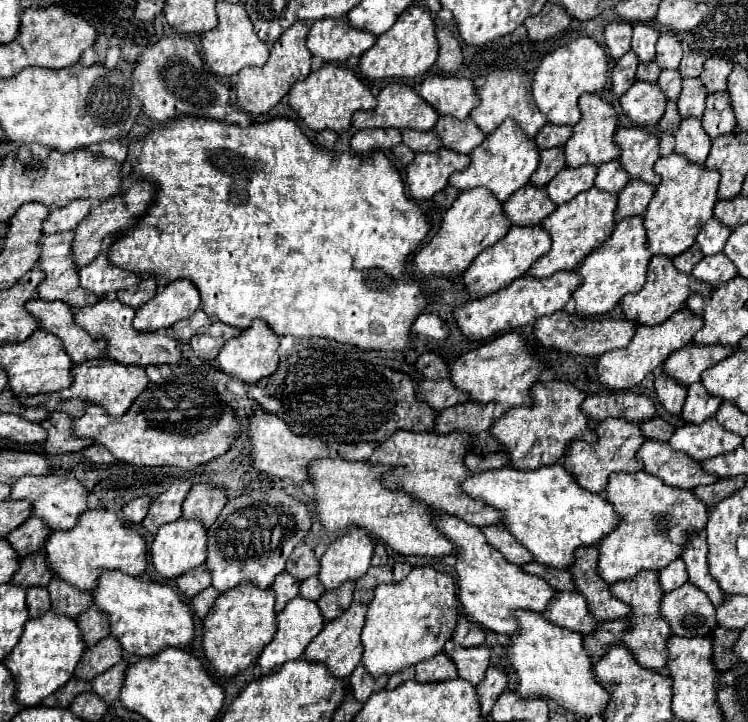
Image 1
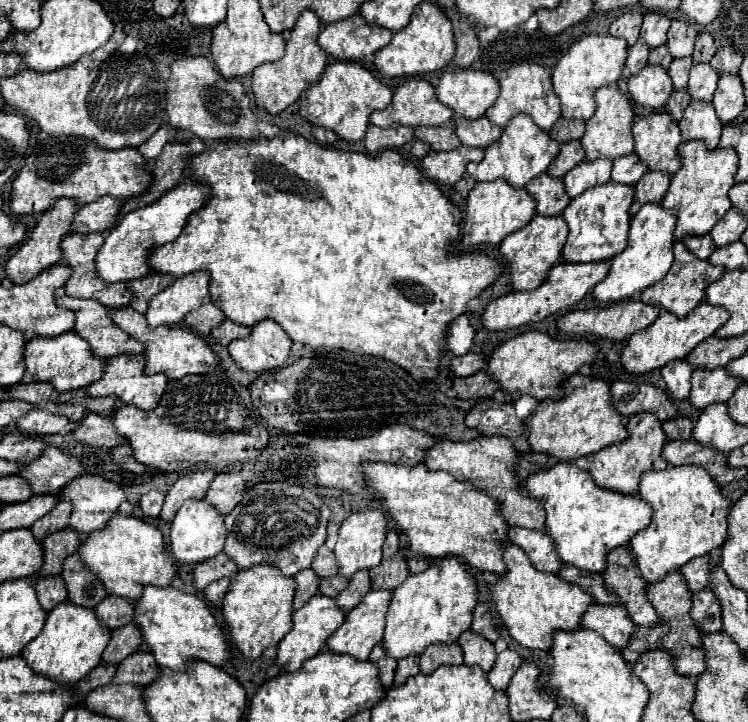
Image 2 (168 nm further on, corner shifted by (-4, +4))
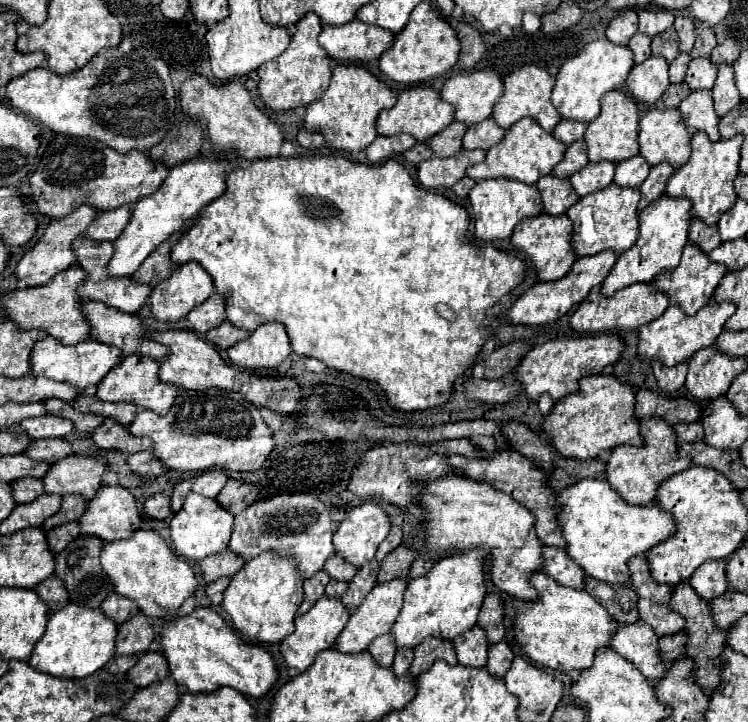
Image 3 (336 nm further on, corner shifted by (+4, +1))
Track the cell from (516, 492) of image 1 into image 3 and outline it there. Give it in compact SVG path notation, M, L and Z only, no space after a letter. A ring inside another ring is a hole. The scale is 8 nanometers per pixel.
M580 480L558 492L558 522L562 536L568 542L568 554L576 560L590 578L608 584L630 584L630 558L646 554L656 544L676 534L674 518L654 506L632 506L628 504L606 480Z

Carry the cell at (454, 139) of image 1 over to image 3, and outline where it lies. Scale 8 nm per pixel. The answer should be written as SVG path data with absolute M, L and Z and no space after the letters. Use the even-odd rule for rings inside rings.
M488 118L488 120L468 128L468 132L464 134L464 148L466 150L474 150L474 148L490 150L504 138L504 134L506 134L506 130L500 128L492 118Z

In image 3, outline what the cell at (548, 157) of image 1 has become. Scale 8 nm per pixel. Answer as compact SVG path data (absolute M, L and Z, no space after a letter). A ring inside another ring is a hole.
M578 140L572 142L566 150L566 156L560 164L556 164L556 168L552 170L554 176L558 178L570 178L574 172L582 170L588 164L588 156L586 156L586 142Z

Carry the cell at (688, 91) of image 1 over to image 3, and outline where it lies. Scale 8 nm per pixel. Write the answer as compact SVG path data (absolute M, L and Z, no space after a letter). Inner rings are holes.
M710 56L694 58L686 72L686 84L692 90L704 90L704 88L710 90L714 86L716 76L718 76L718 66L710 60Z

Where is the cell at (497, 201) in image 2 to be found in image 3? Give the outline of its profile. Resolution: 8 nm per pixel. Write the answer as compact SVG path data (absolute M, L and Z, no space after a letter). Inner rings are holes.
M494 178L494 180L478 180L476 186L470 190L470 204L474 214L474 234L480 242L498 242L512 236L514 226L524 220L532 218L536 214L542 214L542 198L536 186L528 186L518 180L510 178Z

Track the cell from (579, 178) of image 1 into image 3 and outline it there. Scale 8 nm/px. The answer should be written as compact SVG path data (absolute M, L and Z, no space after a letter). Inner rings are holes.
M614 162L588 164L580 172L576 172L570 178L570 182L572 182L574 190L578 192L578 196L586 196L586 194L592 194L592 192L602 190L608 184L612 184L614 170L616 170L616 164Z

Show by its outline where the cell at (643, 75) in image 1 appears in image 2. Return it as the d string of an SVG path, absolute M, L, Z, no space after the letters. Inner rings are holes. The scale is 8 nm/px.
M662 45L662 47L656 47L654 51L650 51L650 57L648 57L648 65L662 65L662 69L668 69L672 61L672 55L668 53L668 47Z

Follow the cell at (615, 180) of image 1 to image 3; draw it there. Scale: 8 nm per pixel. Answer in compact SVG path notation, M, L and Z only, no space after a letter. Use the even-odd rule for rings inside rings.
M634 156L628 158L620 164L616 164L616 176L614 176L614 184L618 186L630 186L630 188L638 188L650 172L650 164L644 162L642 156Z

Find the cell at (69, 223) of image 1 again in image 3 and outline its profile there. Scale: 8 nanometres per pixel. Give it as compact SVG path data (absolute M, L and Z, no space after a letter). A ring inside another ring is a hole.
M124 204L124 208L100 212L98 218L88 226L88 232L84 236L94 238L94 240L110 240L112 242L122 234L126 224L130 222L130 216L132 216L132 206L128 206L128 204Z

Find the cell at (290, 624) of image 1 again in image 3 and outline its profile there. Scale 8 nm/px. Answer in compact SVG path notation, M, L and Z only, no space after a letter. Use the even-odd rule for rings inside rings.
M322 596L312 608L310 612L302 614L302 616L296 616L296 630L284 638L282 646L280 646L280 652L282 652L282 658L284 662L290 666L290 668L296 668L298 672L306 672L308 666L312 666L312 662L316 660L316 654L322 652L322 650L328 650L336 644L336 638L340 636L340 632L344 630L346 622L350 620L350 612L348 608L340 602L340 598L328 598L328 596Z

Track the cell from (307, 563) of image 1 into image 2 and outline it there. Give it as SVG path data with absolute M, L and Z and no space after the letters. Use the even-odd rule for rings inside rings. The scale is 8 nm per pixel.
M322 545L318 549L318 553L316 553L316 557L314 557L314 561L312 561L310 567L316 573L316 577L320 577L320 579L334 577L336 575L336 559L334 559L334 553Z

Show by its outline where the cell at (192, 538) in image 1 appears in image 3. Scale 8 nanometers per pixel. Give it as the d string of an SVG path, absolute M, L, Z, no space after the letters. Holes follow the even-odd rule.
M188 494L180 512L170 520L170 536L174 542L174 550L178 556L186 560L202 560L210 554L218 554L228 548L230 534L234 528L234 516L226 512L214 498L206 498L200 494Z

